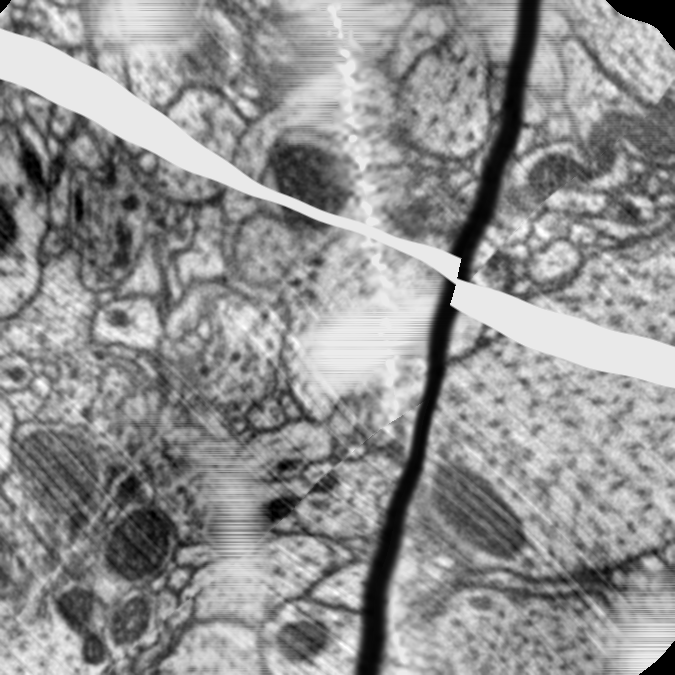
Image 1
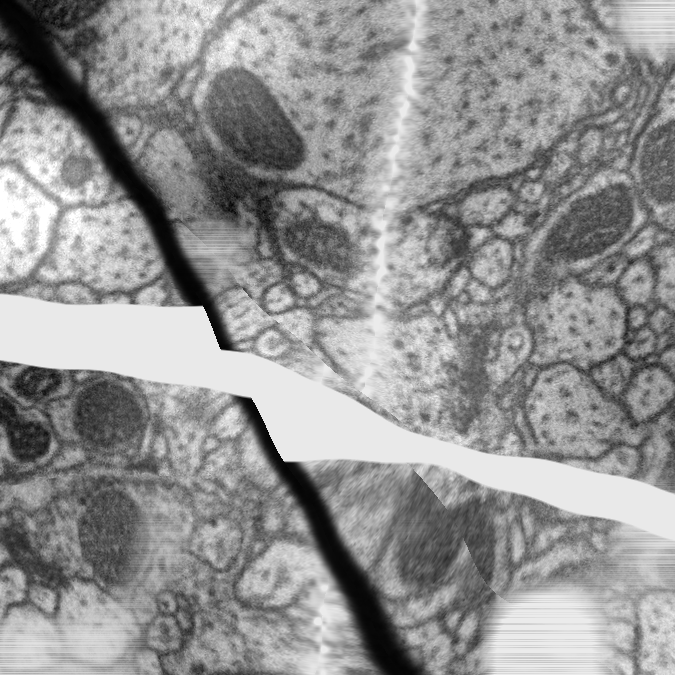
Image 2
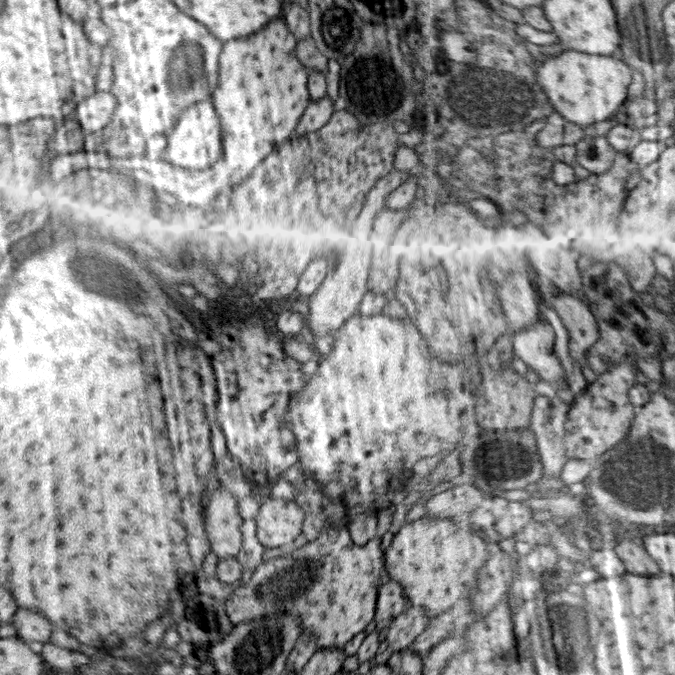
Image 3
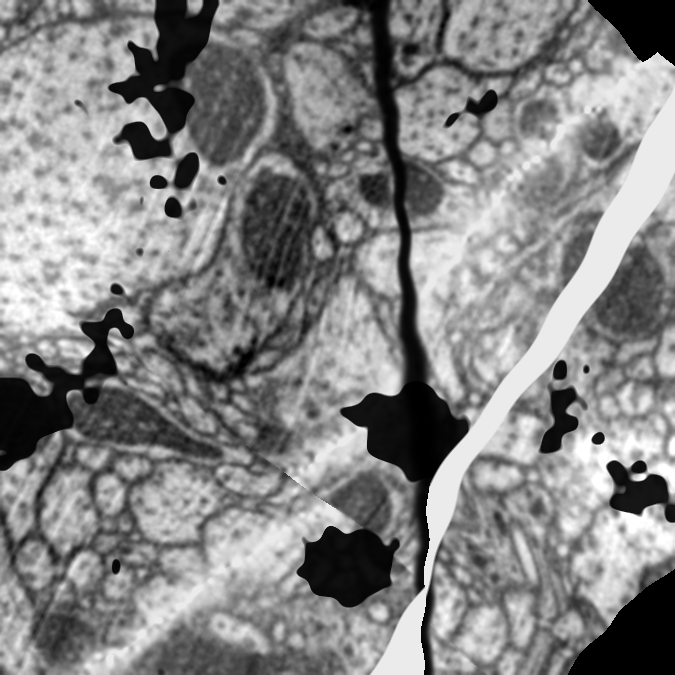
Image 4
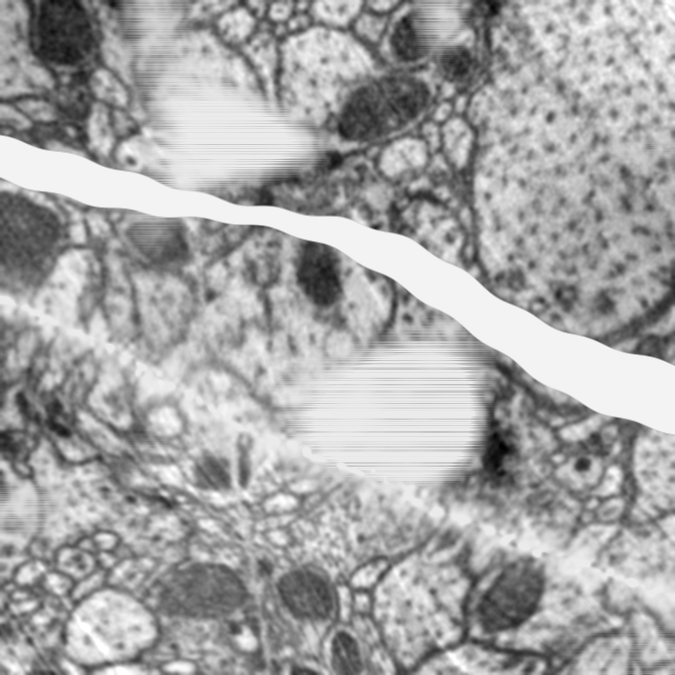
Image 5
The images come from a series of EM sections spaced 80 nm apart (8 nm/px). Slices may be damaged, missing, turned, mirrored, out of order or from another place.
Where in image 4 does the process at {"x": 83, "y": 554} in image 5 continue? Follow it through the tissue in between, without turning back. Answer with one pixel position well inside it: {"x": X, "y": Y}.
{"x": 635, "y": 401}

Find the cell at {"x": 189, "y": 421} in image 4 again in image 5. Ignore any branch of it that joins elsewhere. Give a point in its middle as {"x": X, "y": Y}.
{"x": 403, "y": 159}

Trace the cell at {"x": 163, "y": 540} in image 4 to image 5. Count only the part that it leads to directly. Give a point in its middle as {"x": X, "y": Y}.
{"x": 331, "y": 80}

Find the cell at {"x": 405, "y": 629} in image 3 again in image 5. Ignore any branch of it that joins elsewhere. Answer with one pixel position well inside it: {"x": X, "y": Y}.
{"x": 234, "y": 25}

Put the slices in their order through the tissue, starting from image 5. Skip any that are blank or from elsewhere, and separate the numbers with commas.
5, 3, 1, 2, 4

